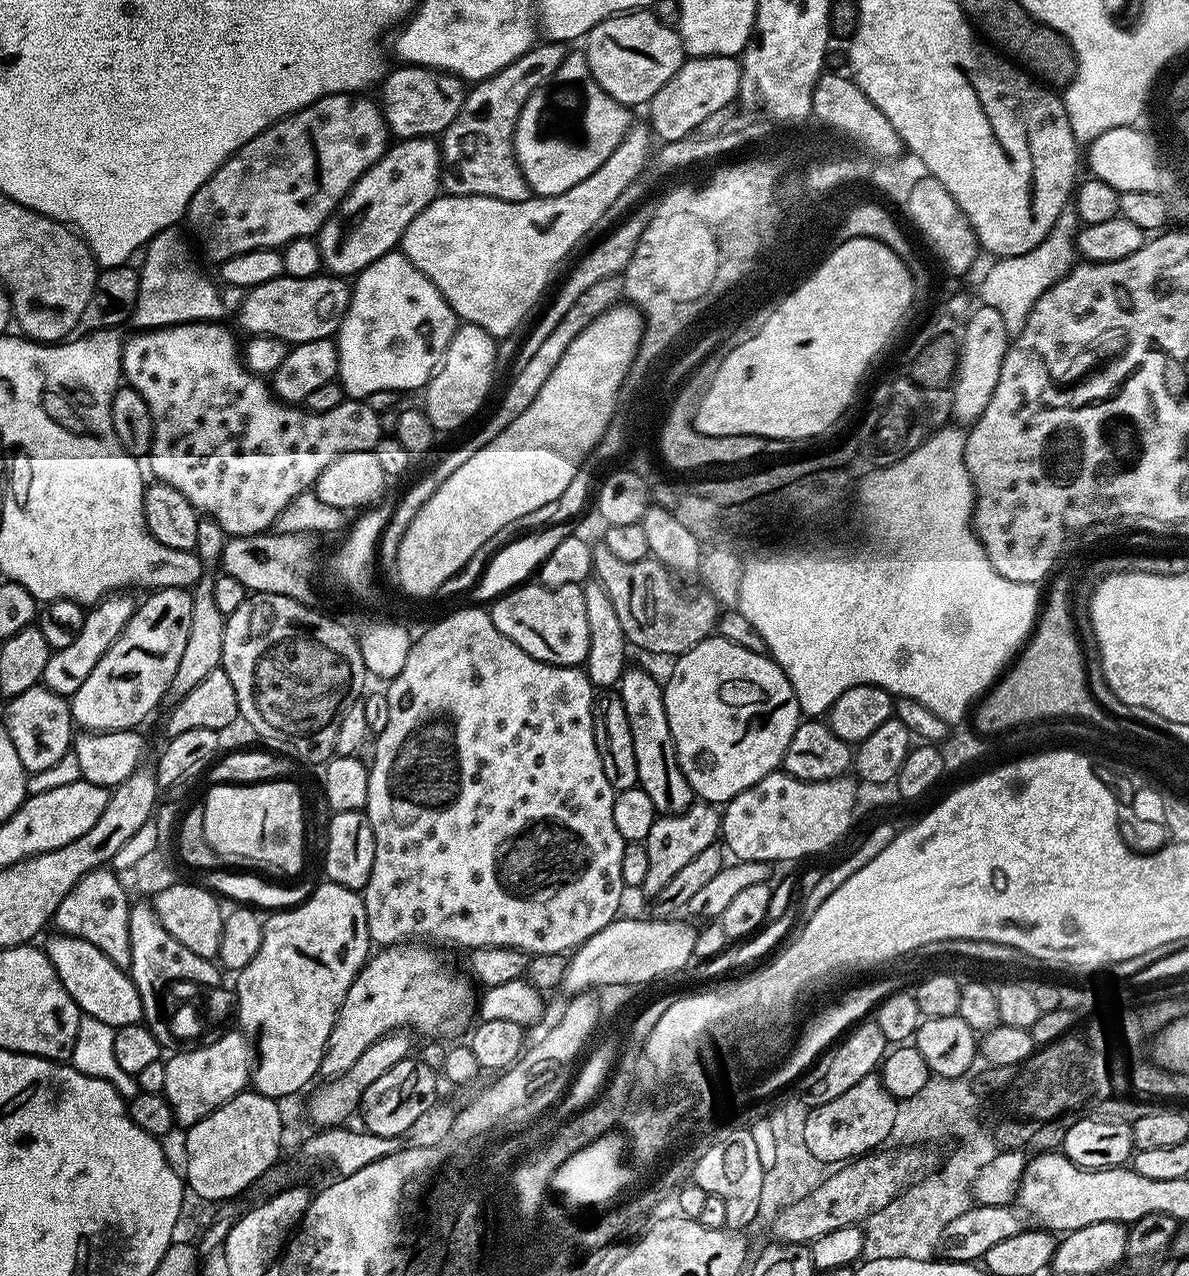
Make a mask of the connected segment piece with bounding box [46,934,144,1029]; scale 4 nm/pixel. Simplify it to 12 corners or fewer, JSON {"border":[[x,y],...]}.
{"border":[[81,936],[46,951],[81,1013],[141,1023],[131,975]]}

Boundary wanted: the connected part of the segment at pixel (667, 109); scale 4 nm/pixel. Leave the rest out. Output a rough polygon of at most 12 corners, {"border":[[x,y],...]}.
{"border":[[734,56],[685,59],[646,105],[664,142],[739,97]]}

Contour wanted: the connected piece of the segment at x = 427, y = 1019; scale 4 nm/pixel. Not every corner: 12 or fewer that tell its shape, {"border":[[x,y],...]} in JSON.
{"border":[[416,942],[373,951],[330,1030],[341,1076],[401,1030],[440,1038],[477,993]]}

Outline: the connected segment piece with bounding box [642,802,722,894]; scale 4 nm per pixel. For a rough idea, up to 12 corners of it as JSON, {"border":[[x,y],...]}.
{"border":[[707,802],[664,814],[642,841],[643,891],[659,894],[721,835]]}

